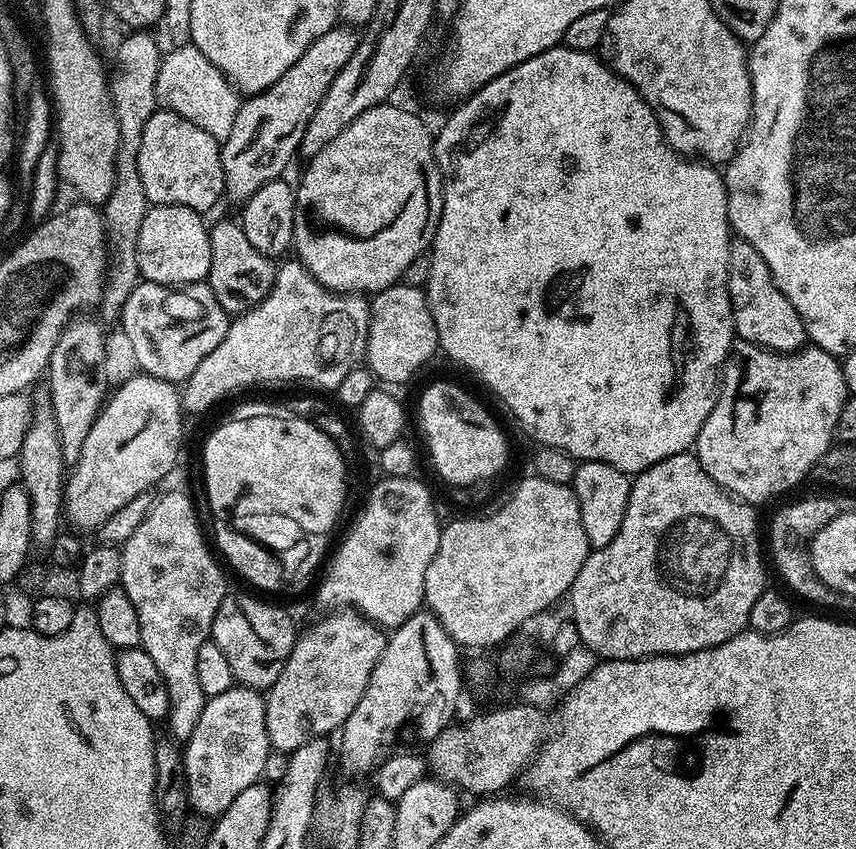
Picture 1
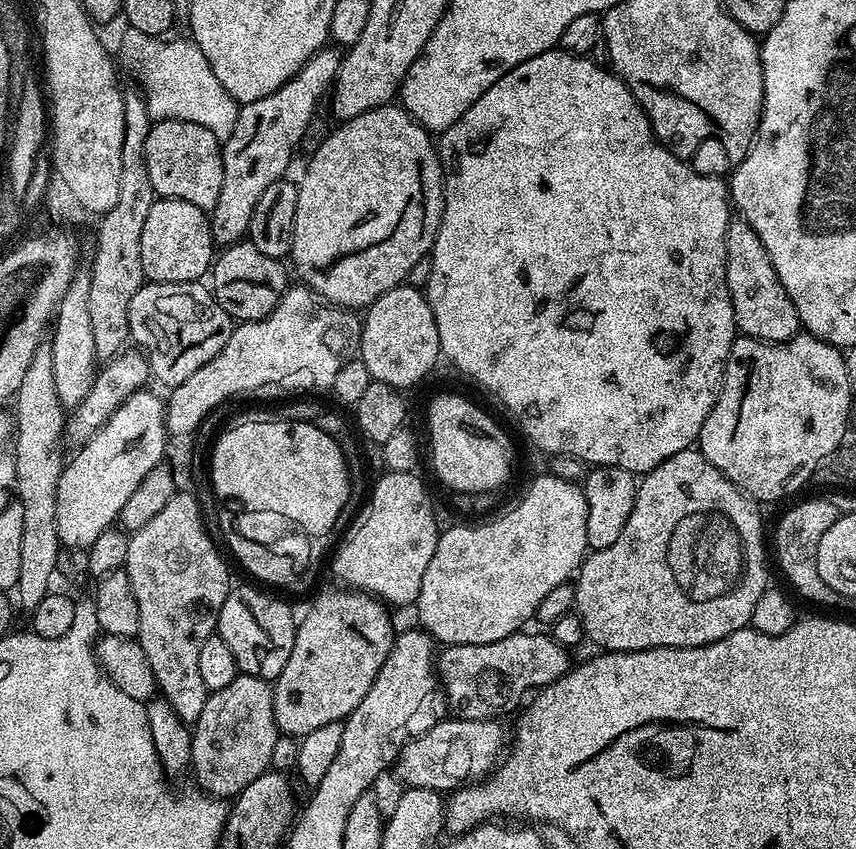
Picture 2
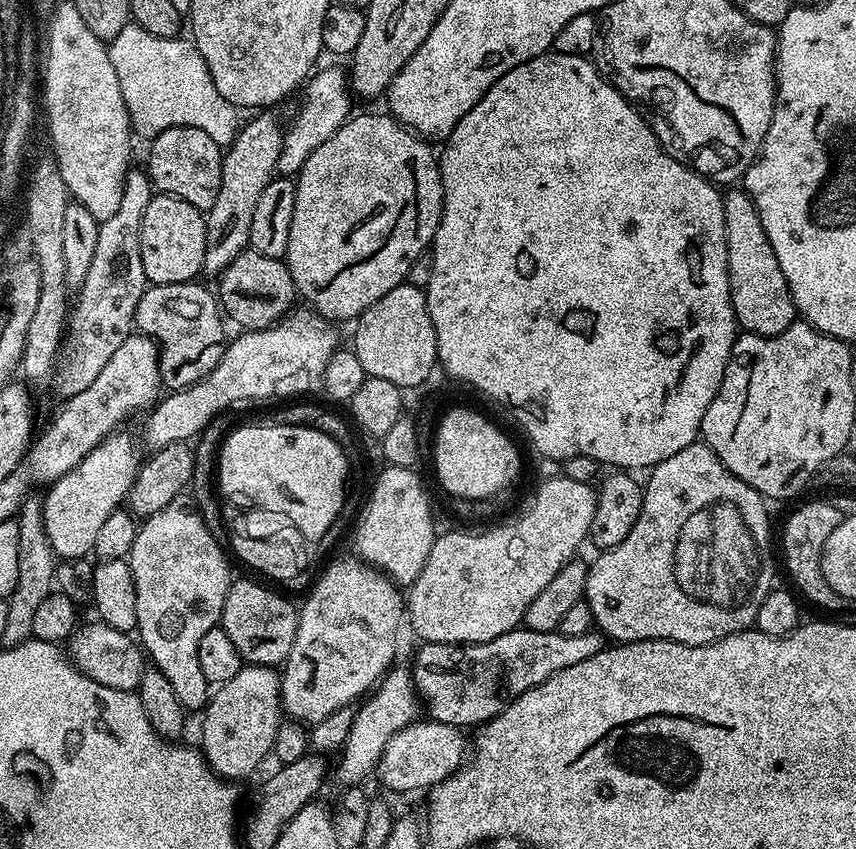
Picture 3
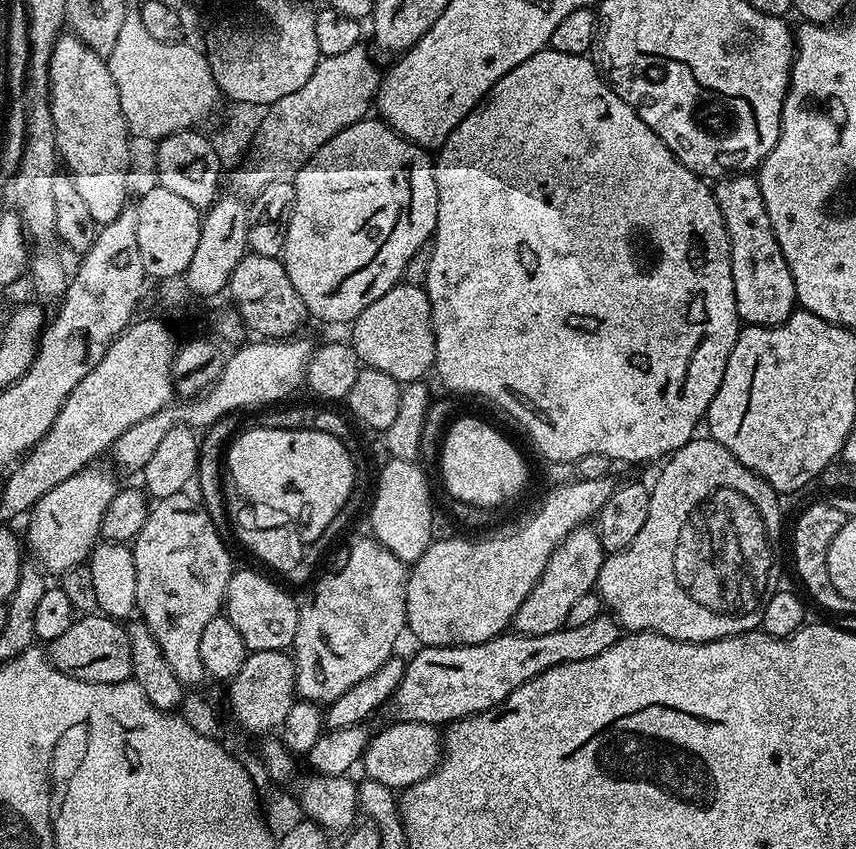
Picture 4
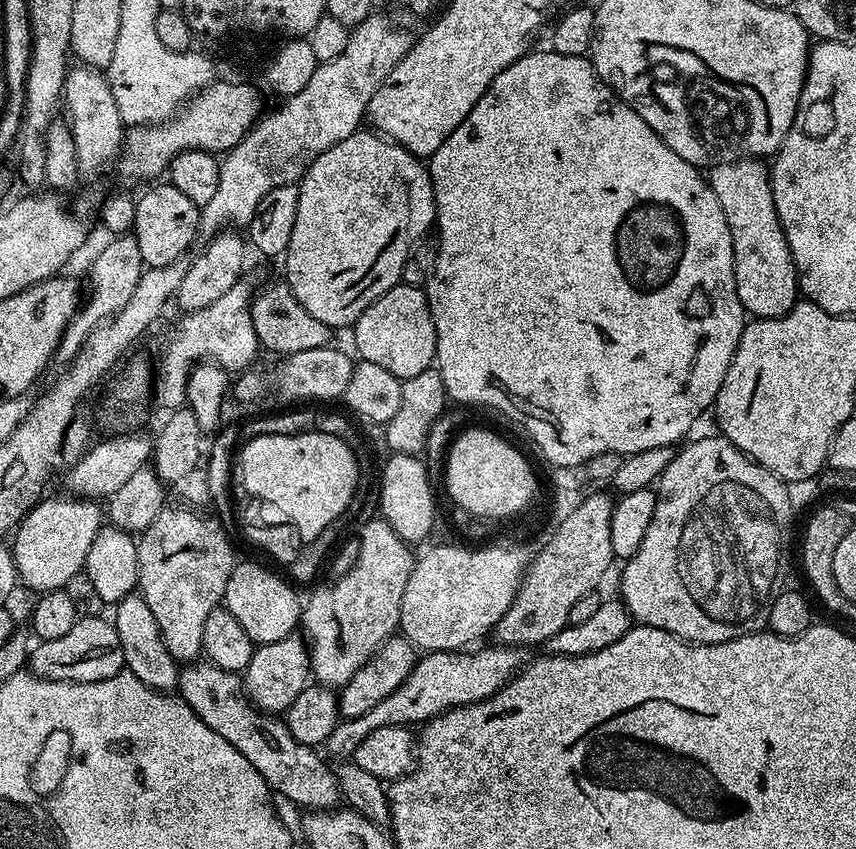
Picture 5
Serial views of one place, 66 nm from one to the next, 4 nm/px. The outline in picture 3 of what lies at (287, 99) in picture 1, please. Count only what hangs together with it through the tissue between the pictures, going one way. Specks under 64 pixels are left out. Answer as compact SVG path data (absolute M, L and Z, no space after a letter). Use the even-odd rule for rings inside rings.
M260 110L248 125L237 131L235 140L227 145L222 162L222 182L218 186L218 198L206 212L206 254L204 272L219 277L240 252L249 247L250 222L254 218L254 206L262 198L262 190L278 172L278 158L282 154L285 125L275 116L275 111Z

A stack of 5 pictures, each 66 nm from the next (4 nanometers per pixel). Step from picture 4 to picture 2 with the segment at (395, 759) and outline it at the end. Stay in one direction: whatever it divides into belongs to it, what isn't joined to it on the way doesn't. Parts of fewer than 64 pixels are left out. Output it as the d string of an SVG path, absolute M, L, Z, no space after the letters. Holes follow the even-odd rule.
M499 719L437 720L431 725L433 728L426 729L421 736L413 735L405 743L396 758L394 771L407 787L425 788L441 794L451 793L472 781L479 782L495 769L505 751L504 728L500 723Z

